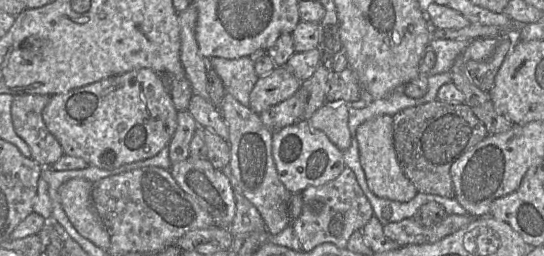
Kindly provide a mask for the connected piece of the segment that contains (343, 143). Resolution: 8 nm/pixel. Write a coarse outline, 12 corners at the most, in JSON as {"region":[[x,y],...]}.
{"region":[[323,104],[308,120],[341,151],[351,144],[347,104]]}

